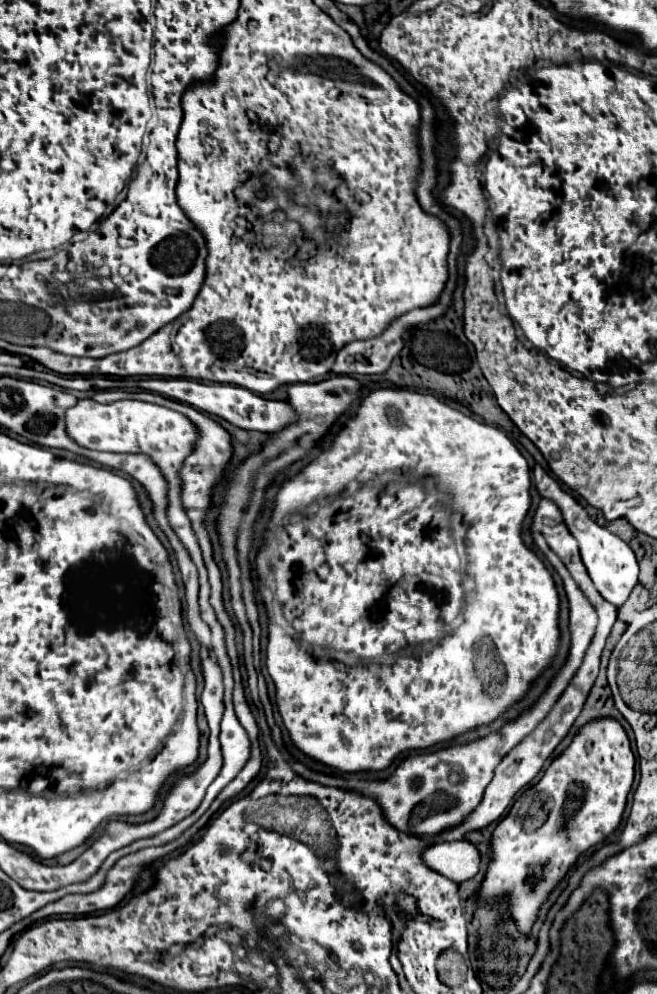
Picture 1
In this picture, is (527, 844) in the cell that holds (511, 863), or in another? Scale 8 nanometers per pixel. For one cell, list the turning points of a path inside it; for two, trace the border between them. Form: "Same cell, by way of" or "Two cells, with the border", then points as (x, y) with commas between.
Same cell, by way of (518, 854)

